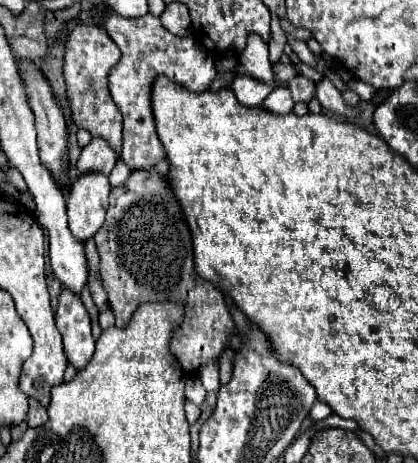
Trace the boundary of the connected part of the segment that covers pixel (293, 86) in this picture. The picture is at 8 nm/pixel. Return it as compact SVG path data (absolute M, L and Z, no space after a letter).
M296 76L290 80L288 90L292 92L294 102L310 102L316 94L316 84L312 80L308 80L306 76Z

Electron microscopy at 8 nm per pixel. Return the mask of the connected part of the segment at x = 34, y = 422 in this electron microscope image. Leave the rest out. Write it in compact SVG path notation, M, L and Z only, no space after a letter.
M30 398L30 410L28 410L26 424L28 424L30 428L38 428L38 426L42 426L46 420L48 420L46 408L40 406L40 402L38 402L36 398Z

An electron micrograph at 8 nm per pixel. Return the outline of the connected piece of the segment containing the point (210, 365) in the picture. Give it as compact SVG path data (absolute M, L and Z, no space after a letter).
M216 360L206 362L206 364L200 368L198 378L200 378L202 386L206 388L206 392L218 392L218 390L220 390L220 382L218 382L218 362L216 362Z

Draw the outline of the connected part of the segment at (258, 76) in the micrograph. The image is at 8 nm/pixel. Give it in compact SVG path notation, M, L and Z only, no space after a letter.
M256 34L248 36L246 50L238 56L236 72L240 76L250 76L264 84L274 82L274 72L268 62L268 46L264 44L264 40L260 36L256 36Z

